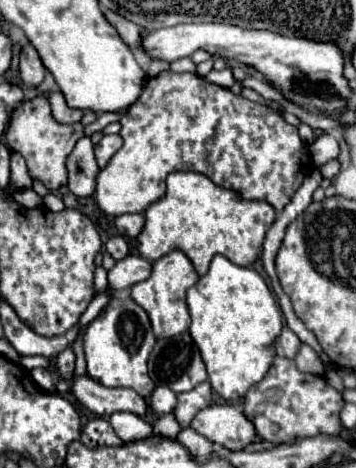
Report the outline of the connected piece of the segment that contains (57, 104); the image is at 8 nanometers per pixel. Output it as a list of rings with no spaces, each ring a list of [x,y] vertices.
[[[59,91],[49,95],[49,103],[51,103],[51,113],[59,123],[77,123],[83,117],[83,111],[67,107],[67,103]]]

